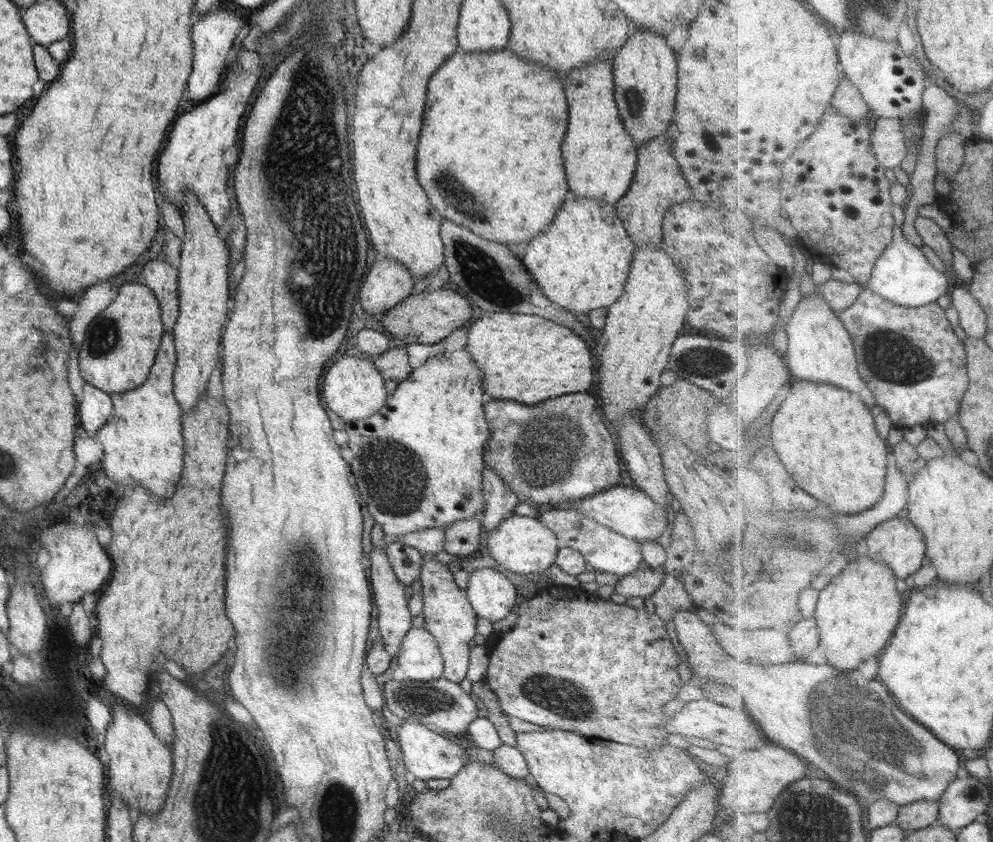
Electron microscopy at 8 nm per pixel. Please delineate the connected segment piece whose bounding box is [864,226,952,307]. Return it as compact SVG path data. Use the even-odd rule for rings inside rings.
M896 226L894 242L878 260L874 278L864 285L864 288L872 289L902 306L923 307L938 302L942 296L948 295L952 288L952 278L940 272L922 252L922 247L914 245L909 238L905 237L903 228Z

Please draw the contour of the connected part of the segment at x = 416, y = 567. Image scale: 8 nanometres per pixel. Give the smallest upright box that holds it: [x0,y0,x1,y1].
[385,541,423,586]

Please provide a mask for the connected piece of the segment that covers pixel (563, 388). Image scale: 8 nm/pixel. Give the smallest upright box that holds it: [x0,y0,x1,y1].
[466,312,596,405]

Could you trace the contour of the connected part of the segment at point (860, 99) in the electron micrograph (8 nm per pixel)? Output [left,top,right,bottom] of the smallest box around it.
[833,77,872,119]

